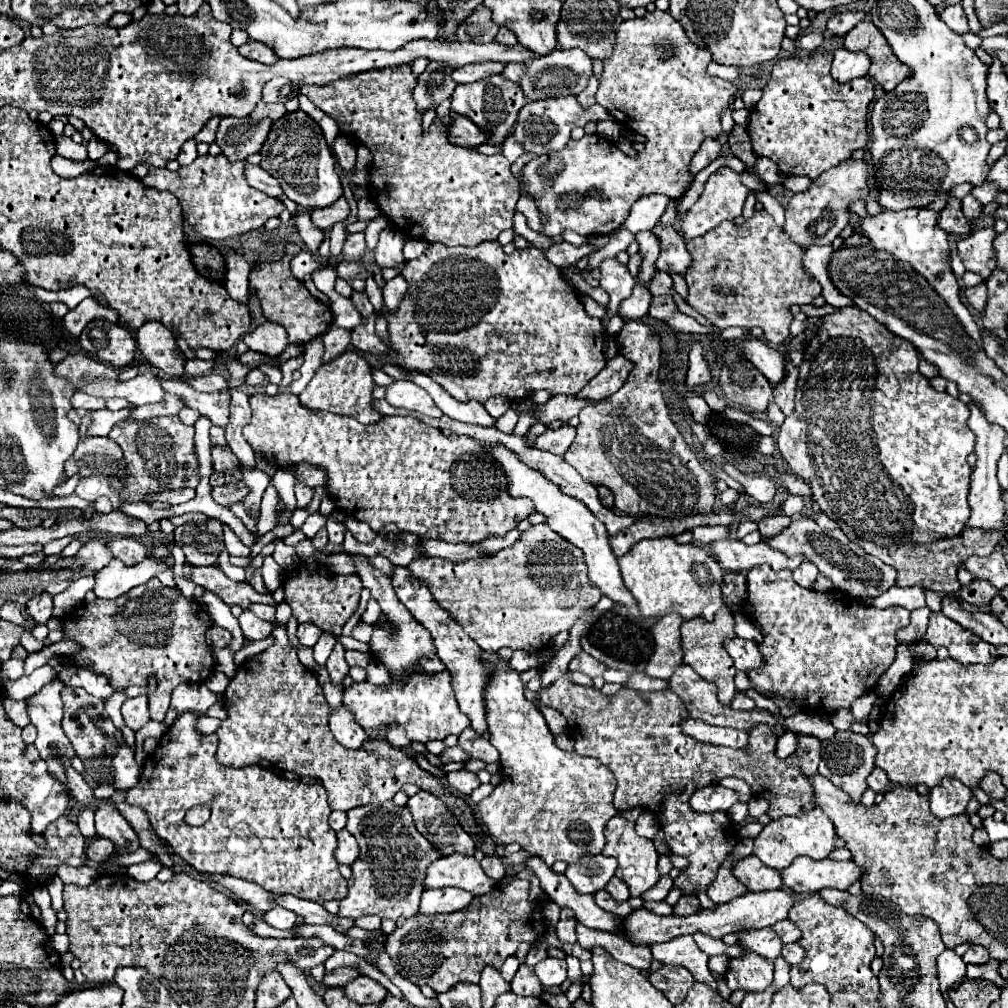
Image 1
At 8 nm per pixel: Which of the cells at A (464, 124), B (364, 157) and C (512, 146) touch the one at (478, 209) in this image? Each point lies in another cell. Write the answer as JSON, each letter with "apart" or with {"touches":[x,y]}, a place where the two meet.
{"A":{"touches":[451,141]},"B":{"touches":[369,152]},"C":{"touches":[506,158]}}

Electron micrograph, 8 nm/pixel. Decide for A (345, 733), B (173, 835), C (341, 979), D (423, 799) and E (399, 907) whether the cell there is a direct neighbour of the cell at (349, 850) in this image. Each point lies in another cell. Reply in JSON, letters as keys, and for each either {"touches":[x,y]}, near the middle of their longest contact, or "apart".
{"A":"apart","B":{"touches":[335,849]},"C":"apart","D":"apart","E":{"touches":[356,843]}}

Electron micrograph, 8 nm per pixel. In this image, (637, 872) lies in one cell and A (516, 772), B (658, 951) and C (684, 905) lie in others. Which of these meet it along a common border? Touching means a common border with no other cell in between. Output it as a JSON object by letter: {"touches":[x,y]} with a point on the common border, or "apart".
{"A":{"touches":[603,831]},"B":"apart","C":"apart"}

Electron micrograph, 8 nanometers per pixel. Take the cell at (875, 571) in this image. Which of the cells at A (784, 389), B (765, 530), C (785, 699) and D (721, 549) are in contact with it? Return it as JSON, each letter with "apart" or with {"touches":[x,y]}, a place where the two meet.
{"A":"apart","B":{"touches":[779,532]},"C":{"touches":[848,595]},"D":{"touches":[783,552]}}

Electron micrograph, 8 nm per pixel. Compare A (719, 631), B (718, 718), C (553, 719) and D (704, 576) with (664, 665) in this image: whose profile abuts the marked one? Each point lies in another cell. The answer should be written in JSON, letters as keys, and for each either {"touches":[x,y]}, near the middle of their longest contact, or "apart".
{"A":{"touches":[681,643]},"B":{"touches":[673,670]},"C":"apart","D":{"touches":[673,611]}}

